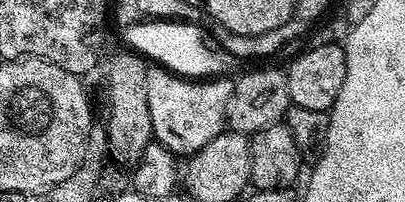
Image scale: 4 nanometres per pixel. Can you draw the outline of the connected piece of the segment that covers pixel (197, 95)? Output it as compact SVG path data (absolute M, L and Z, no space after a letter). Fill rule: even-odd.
M166 68L147 71L147 107L151 107L151 127L157 142L174 155L198 153L215 135L226 132L225 112L231 99L233 81L228 76L216 79L190 79L177 76Z

